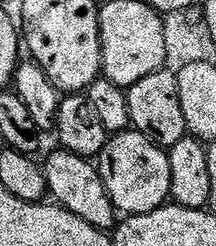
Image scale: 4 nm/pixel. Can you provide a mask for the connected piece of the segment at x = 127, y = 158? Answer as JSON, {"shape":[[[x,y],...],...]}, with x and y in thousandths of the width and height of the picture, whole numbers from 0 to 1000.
{"shape":[[[583,528],[509,549],[486,602],[440,642],[449,699],[495,756],[495,789],[546,866],[639,878],[713,862],[750,841],[792,797],[792,659],[782,622],[727,585],[699,581],[667,545]]]}

